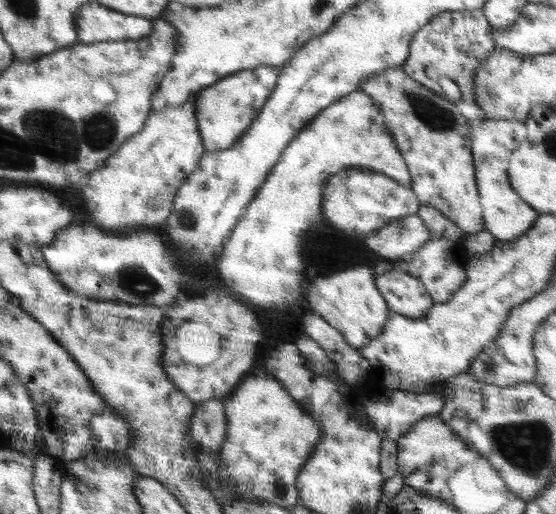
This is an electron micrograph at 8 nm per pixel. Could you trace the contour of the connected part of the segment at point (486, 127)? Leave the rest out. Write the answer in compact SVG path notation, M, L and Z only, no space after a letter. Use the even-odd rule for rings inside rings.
M488 119L477 123L469 122L468 133L471 138L475 181L480 195L484 229L496 240L509 243L526 234L540 216L534 208L516 195L507 173L512 151L525 139L526 125L524 121L519 120Z

